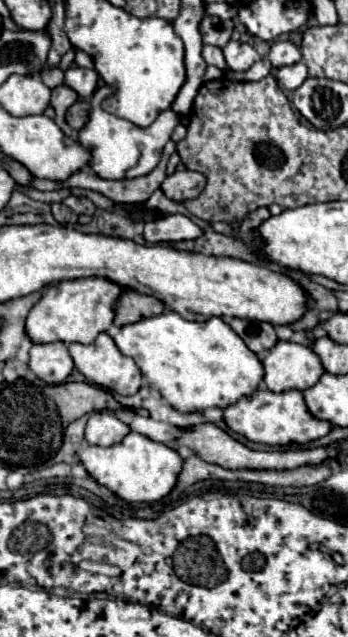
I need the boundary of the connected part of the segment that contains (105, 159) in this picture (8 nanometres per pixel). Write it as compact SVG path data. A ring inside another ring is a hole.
M100 86L92 94L92 118L88 120L88 126L78 132L78 142L90 150L92 154L92 170L106 180L122 180L122 178L138 178L148 172L152 172L158 162L164 144L170 140L172 130L180 122L180 116L172 110L164 110L148 128L138 128L130 120L118 118L114 114L108 114L102 110L102 100L114 92L112 86Z

